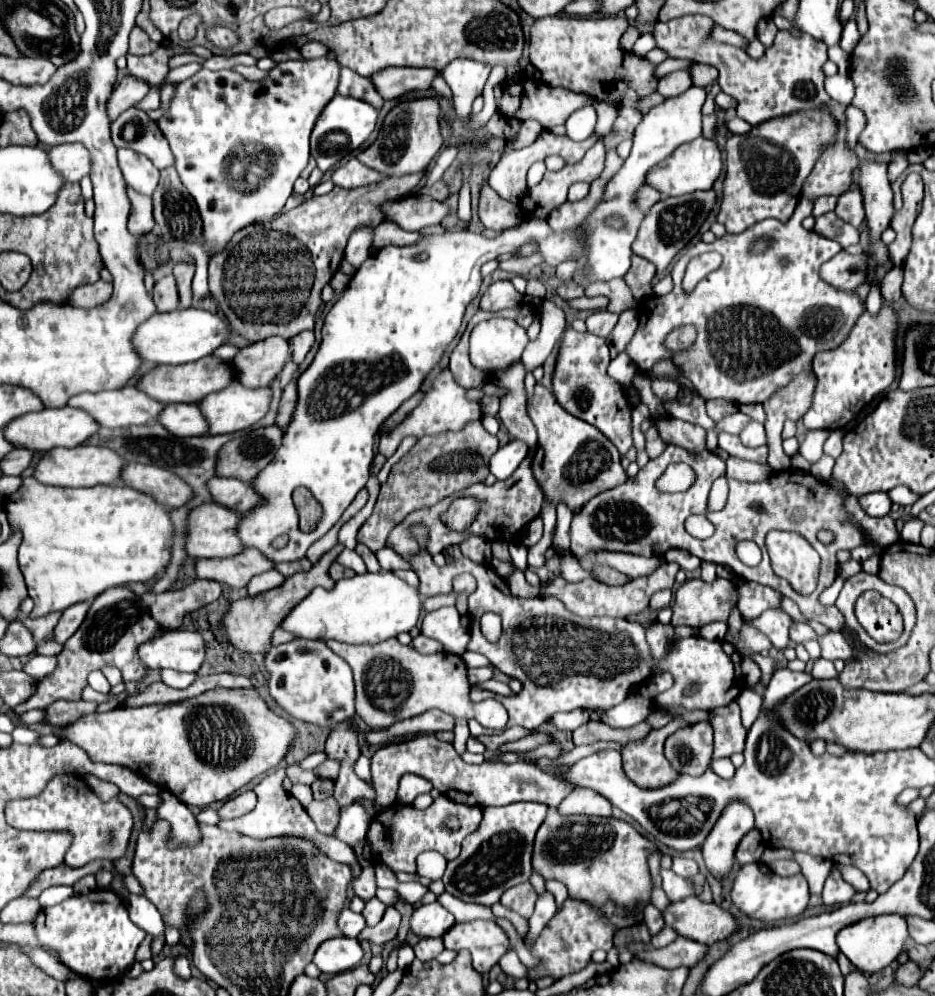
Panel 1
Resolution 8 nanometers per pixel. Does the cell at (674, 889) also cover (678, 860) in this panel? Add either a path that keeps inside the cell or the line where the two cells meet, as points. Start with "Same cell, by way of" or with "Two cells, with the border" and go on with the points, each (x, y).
Two cells, with the border (672, 869), (675, 873), (677, 873), (677, 875), (680, 875), (681, 877), (695, 879)

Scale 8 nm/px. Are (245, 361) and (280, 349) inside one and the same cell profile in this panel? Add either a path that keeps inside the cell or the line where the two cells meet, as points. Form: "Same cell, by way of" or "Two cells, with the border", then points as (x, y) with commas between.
Same cell, by way of (276, 354)

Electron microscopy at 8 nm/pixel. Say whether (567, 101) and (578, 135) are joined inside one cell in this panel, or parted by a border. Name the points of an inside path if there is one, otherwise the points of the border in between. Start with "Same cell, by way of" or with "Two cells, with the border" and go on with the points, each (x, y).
Two cells, with the border (564, 125), (566, 123), (566, 120), (574, 112), (587, 105), (593, 104)

